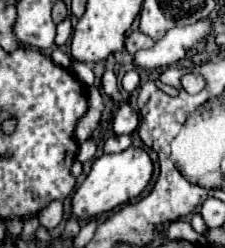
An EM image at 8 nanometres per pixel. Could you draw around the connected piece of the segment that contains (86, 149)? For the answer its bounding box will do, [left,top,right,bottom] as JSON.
[78,140,96,162]

